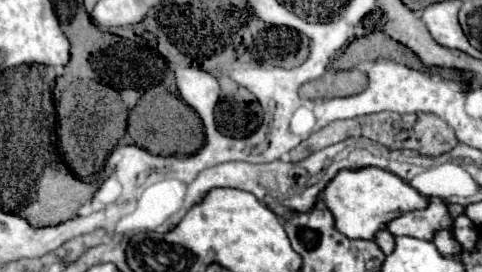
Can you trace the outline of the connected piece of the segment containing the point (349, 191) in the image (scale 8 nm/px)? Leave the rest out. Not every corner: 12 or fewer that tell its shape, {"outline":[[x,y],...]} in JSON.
{"outline":[[376,167],[342,169],[320,193],[336,229],[374,239],[428,197]]}

